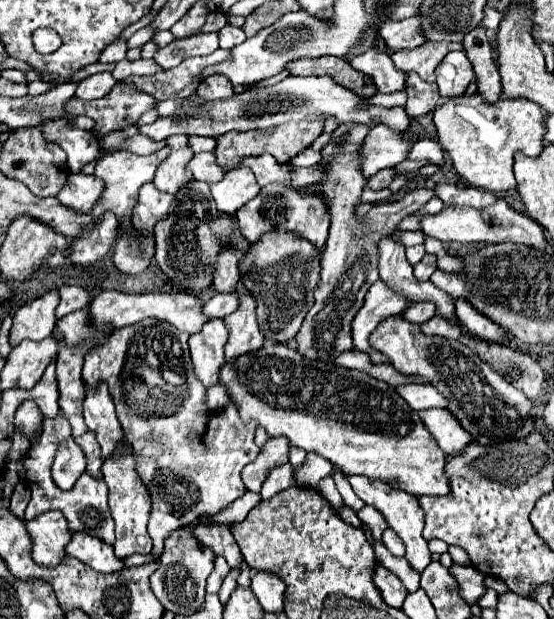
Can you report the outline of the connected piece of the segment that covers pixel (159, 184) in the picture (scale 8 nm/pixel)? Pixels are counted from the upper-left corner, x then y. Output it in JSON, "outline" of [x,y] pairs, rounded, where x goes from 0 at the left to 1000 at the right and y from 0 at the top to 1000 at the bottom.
{"outline":[[[305,220],[301,236],[309,239],[305,252],[287,265],[276,297],[283,307],[301,313],[319,313],[327,300],[348,294],[348,281],[334,271],[334,265],[348,255],[348,246],[338,239],[338,220]]]}

